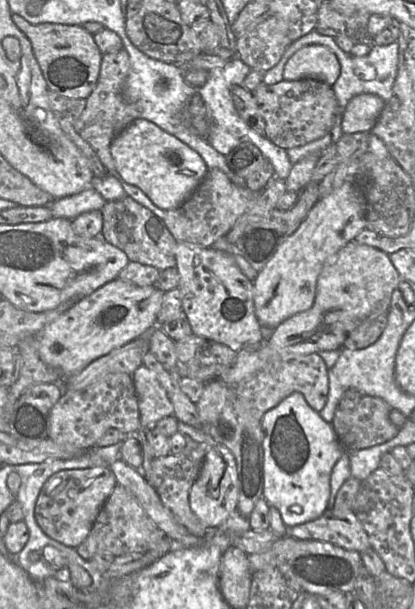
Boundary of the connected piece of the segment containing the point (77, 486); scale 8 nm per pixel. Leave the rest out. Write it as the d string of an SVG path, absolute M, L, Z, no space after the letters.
M107 466L61 470L44 483L36 501L35 519L50 538L76 548L89 535L100 510L116 485L116 476Z

